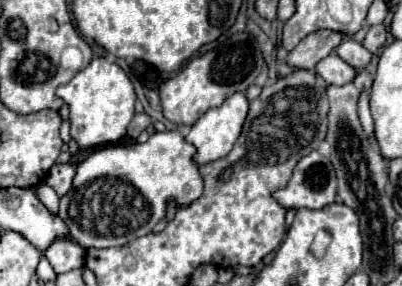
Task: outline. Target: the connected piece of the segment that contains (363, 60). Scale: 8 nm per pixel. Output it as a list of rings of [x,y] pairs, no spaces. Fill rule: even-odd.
[[[345,38],[335,50],[333,50],[335,56],[339,56],[341,60],[345,60],[347,64],[351,64],[355,70],[361,70],[369,64],[371,60],[371,52],[367,52],[363,48],[363,44],[355,42],[353,38]]]

